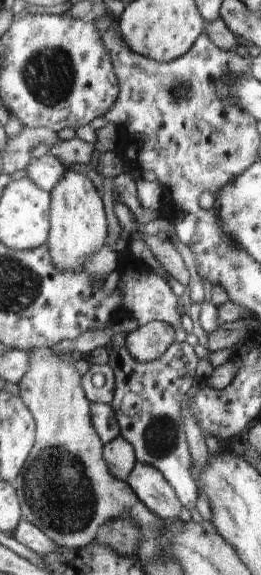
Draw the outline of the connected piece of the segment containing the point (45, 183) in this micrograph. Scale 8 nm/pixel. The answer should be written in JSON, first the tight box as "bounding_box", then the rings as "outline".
{"bounding_box":[26,153,66,191],"outline":[[[46,153],[37,158],[31,158],[26,167],[27,177],[40,189],[52,191],[54,186],[62,179],[66,168],[57,157]]]}

